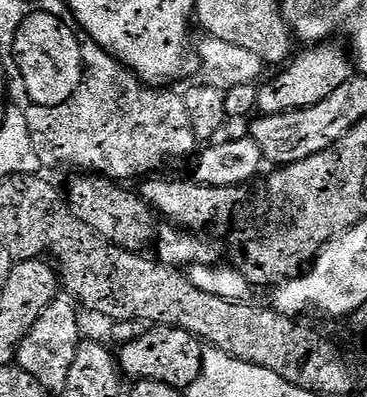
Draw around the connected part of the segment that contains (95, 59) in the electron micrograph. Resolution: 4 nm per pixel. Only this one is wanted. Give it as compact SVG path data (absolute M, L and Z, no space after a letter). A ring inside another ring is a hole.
M77 21L70 23L70 29L74 33L80 57L80 73L72 93L58 103L40 103L34 99L34 105L24 108L35 151L39 154L43 168L49 169L57 163L63 163L66 167L79 167L77 170L82 173L93 173L115 181L130 181L126 179L133 175L146 177L157 172L154 170L169 159L182 159L190 154L193 156L194 146L198 147L200 142L193 133L183 96L177 95L174 89L159 89L143 82L135 71L108 54Z

